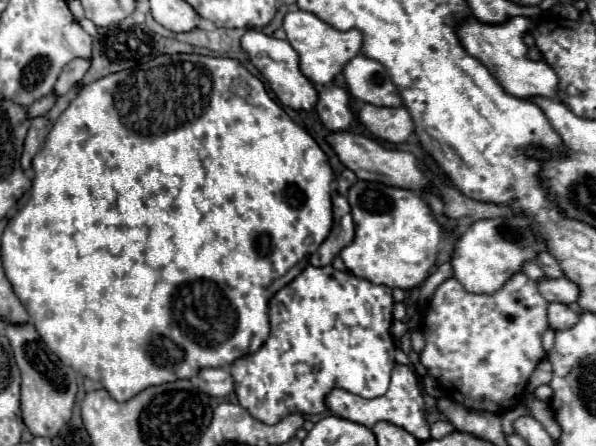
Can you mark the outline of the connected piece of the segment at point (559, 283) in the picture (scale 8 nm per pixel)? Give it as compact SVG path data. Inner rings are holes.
M566 277L540 281L538 291L542 293L542 297L546 297L546 301L558 301L558 303L564 303L564 305L576 303L578 297L580 297L580 287Z

